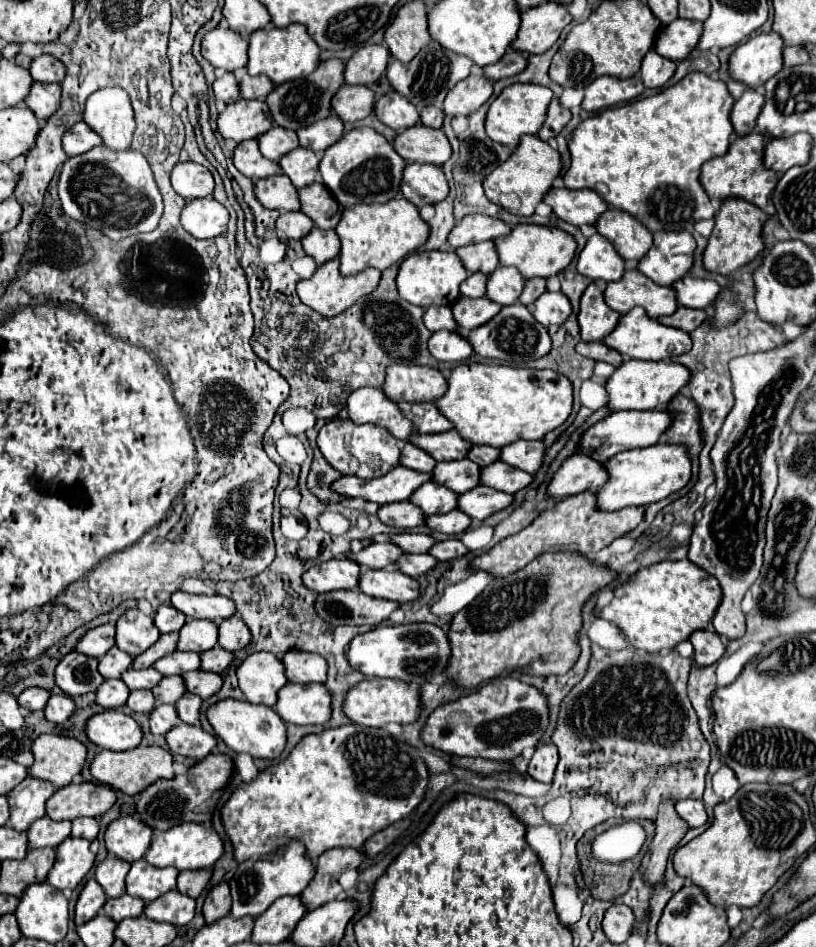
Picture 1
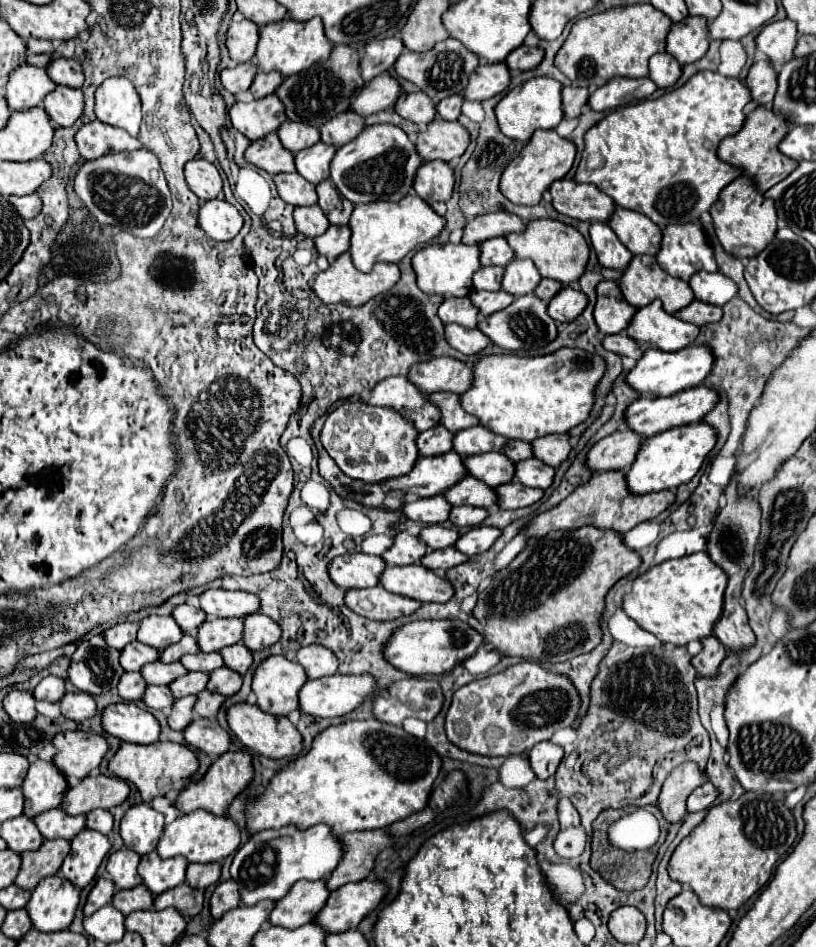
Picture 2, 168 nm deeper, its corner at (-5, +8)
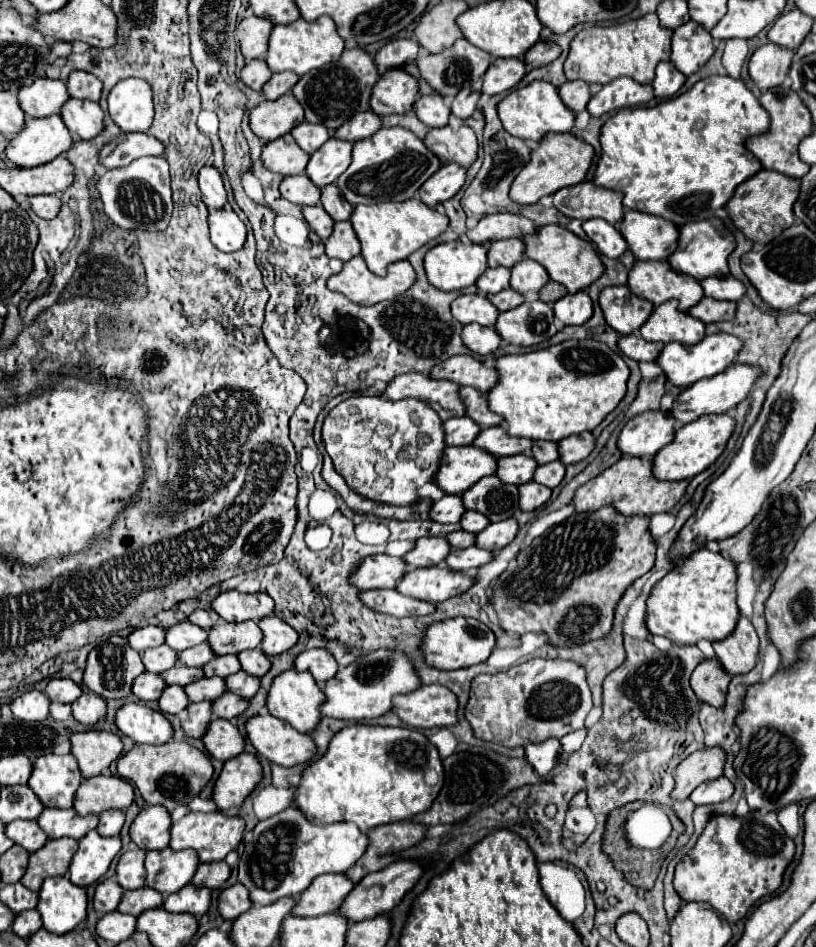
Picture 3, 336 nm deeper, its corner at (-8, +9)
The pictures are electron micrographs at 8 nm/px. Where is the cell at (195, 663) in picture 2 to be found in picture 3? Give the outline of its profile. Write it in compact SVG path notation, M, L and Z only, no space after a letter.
M222 655L222 657L216 657L214 661L210 661L210 663L204 665L206 677L214 677L214 675L228 677L228 675L238 673L240 669L242 669L242 665L240 665L240 661L238 661L236 655Z

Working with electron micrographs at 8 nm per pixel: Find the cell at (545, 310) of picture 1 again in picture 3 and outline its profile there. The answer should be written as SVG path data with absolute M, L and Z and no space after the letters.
M584 291L566 295L554 303L554 315L564 325L584 325L592 317L592 299Z

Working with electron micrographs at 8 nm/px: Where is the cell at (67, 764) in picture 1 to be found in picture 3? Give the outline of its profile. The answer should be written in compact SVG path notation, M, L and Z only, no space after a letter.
M84 731L72 735L72 755L78 759L78 767L84 779L100 775L112 761L122 755L122 741L110 731Z

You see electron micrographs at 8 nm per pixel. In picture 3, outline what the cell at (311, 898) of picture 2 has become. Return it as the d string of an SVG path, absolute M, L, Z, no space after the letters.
M322 875L312 881L312 885L298 899L292 915L318 917L334 913L342 907L346 895L354 889L354 881L346 875Z

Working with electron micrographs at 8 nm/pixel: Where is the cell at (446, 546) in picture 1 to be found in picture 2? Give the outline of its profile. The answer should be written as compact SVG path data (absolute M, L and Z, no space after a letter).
M477 526L477 528L471 528L469 532L465 532L463 536L459 536L459 540L455 542L455 548L471 558L471 556L483 554L485 550L489 550L499 534L501 534L499 528Z

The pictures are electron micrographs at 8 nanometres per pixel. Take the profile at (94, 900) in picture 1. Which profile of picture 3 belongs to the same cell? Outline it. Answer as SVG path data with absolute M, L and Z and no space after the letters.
M110 879L102 881L96 887L96 895L94 895L94 909L96 909L96 913L102 917L102 915L118 909L122 893L124 893L124 889L116 881L110 881Z

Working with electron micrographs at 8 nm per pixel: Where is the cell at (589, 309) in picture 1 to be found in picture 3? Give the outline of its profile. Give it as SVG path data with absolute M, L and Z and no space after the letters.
M626 285L606 287L600 293L600 307L606 317L606 323L614 327L620 335L636 333L648 321L654 309L650 301L630 293Z

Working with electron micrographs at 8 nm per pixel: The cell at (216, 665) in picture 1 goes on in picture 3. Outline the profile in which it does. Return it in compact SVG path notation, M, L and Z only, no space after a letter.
M260 649L242 651L242 653L238 653L238 659L240 659L240 663L242 663L242 669L244 669L246 673L254 675L254 677L266 675L266 673L270 671L270 667L272 667L270 659L268 659Z

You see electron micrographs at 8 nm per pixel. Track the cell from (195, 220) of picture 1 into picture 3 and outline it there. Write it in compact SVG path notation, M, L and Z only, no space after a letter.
M232 209L212 211L208 223L210 223L210 239L220 251L234 253L242 249L246 241L246 227Z

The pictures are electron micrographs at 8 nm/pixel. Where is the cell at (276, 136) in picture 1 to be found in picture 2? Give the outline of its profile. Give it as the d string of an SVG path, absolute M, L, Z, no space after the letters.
M289 120L283 122L283 126L279 126L277 134L279 134L279 140L283 142L283 146L291 152L299 152L321 140L321 134L317 128L307 126L307 124L295 124Z

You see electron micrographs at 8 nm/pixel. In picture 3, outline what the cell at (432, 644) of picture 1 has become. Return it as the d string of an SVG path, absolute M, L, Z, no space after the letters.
M456 617L456 619L446 619L440 623L432 623L426 629L422 649L426 653L428 665L436 669L462 669L462 667L472 667L478 663L484 663L496 645L496 637L490 631L488 625L484 625L478 619L472 617Z

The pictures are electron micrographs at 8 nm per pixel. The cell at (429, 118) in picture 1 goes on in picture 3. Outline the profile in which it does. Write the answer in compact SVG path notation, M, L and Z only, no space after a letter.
M462 89L454 101L452 101L452 113L460 119L468 119L474 109L476 109L476 103L480 99L480 91L474 91L474 89Z

